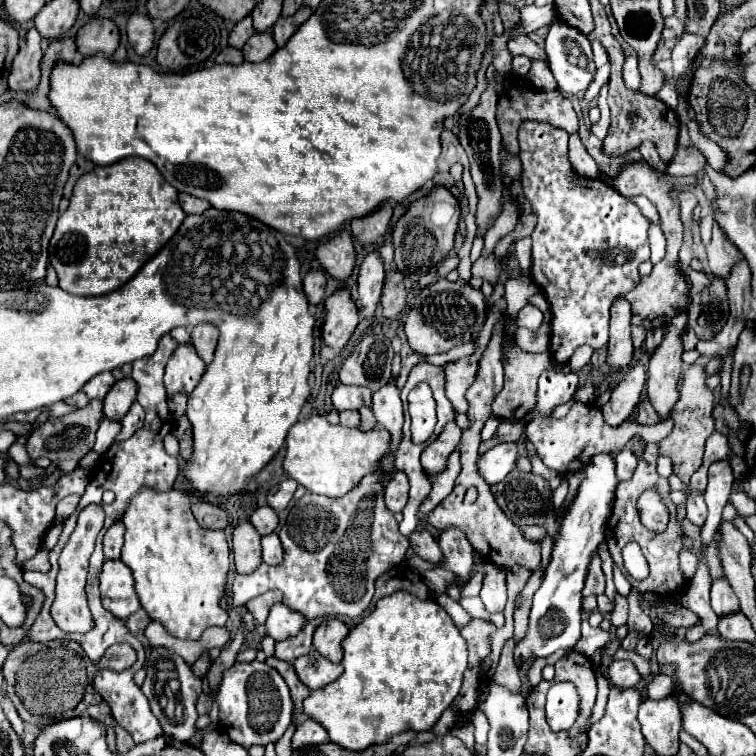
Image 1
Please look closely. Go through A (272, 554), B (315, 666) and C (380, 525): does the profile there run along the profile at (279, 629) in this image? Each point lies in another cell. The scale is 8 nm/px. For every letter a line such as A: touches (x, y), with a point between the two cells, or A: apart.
A: apart
B: apart
C: touches (295, 609)

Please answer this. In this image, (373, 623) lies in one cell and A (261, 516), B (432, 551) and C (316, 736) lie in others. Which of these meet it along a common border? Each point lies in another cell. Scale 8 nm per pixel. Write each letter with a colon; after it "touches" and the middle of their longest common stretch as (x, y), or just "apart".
A: apart
B: apart
C: touches (321, 725)

